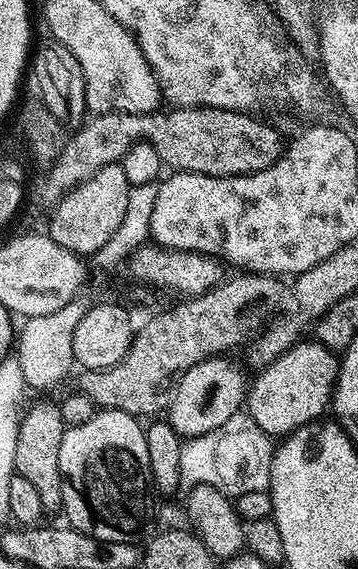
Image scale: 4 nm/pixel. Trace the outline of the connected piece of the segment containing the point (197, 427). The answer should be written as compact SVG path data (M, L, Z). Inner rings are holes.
M221 355L197 362L179 379L171 404L165 409L165 419L181 438L209 434L217 426L225 426L244 407L249 391L248 377L243 377L242 370L227 359L231 358Z

